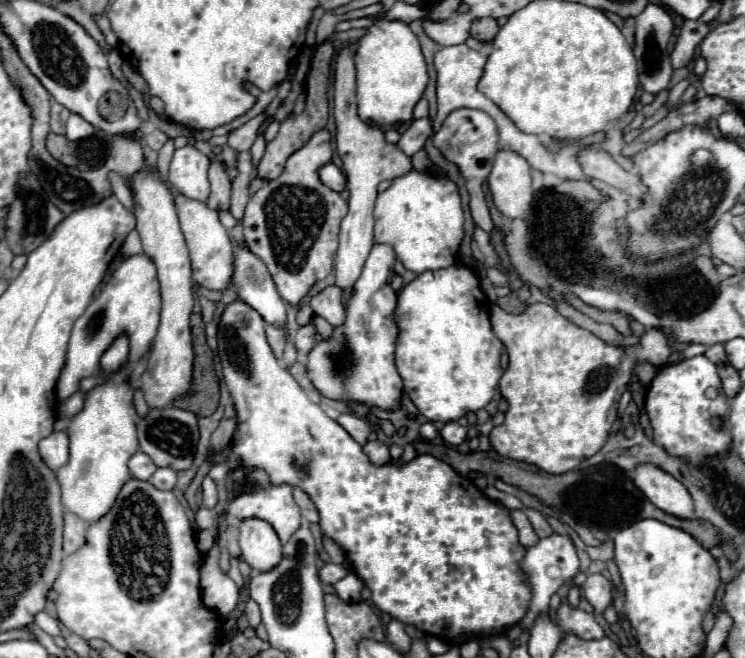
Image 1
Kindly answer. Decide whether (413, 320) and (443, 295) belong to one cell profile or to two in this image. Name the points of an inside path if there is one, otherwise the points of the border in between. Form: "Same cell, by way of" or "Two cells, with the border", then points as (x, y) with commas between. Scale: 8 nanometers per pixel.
Same cell, by way of (430, 310)

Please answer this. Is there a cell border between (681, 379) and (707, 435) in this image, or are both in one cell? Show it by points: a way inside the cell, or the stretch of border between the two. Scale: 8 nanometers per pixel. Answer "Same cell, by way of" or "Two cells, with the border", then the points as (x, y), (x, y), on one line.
Same cell, by way of (696, 400), (693, 431)

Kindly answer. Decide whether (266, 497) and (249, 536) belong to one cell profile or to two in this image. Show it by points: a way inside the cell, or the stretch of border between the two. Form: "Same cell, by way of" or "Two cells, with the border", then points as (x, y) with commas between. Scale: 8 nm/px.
Two cells, with the border (237, 521), (249, 518), (263, 519), (263, 522), (268, 522), (274, 527), (275, 534), (278, 534), (283, 544)

